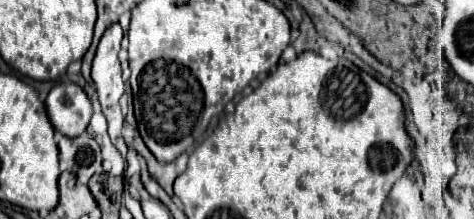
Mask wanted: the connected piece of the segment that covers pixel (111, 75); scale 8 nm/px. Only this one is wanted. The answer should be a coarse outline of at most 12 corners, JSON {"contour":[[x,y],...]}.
{"contour":[[111,25],[97,47],[91,77],[107,117],[111,143],[121,137],[125,91],[119,65],[123,29]]}

